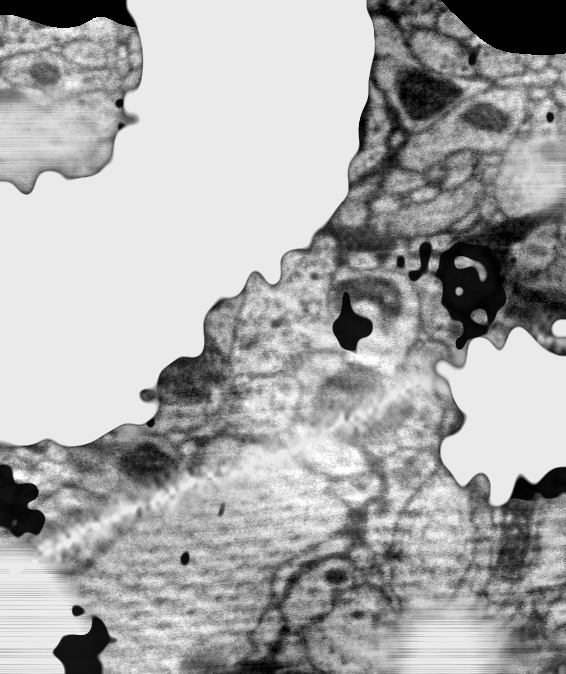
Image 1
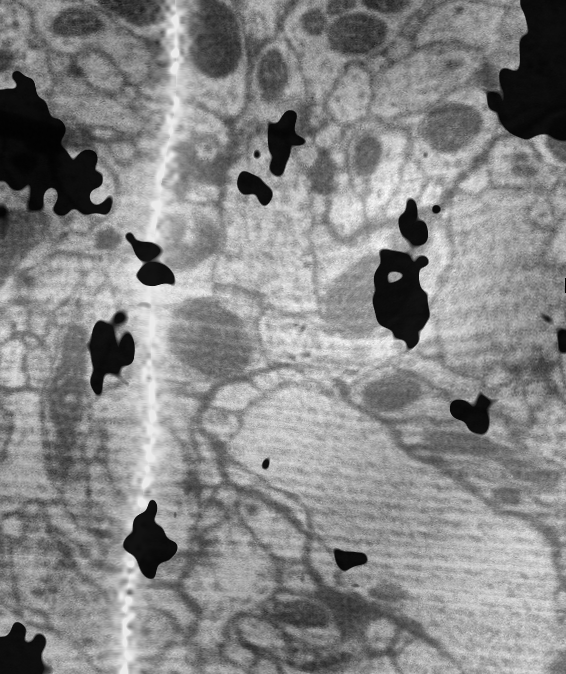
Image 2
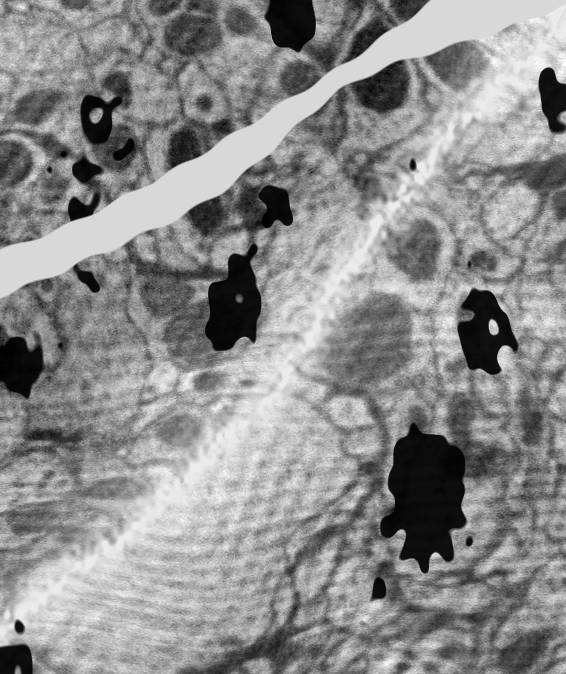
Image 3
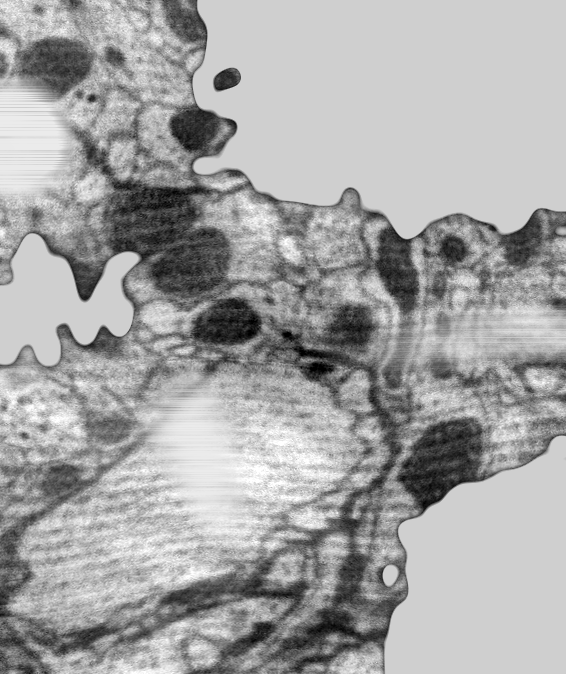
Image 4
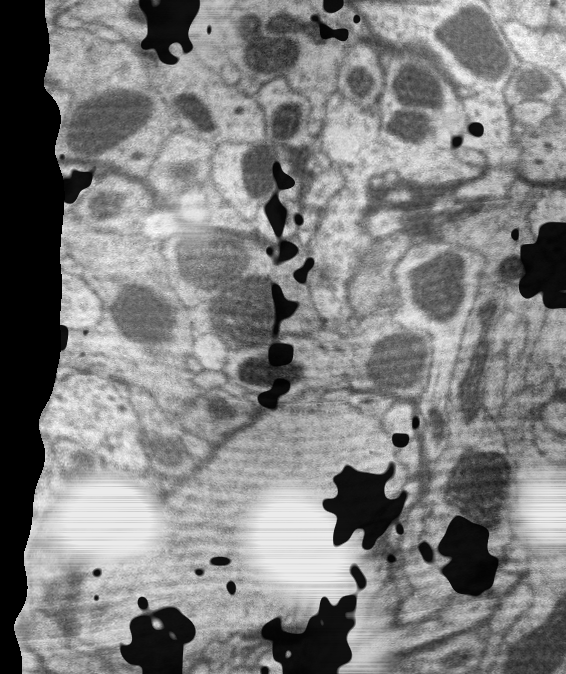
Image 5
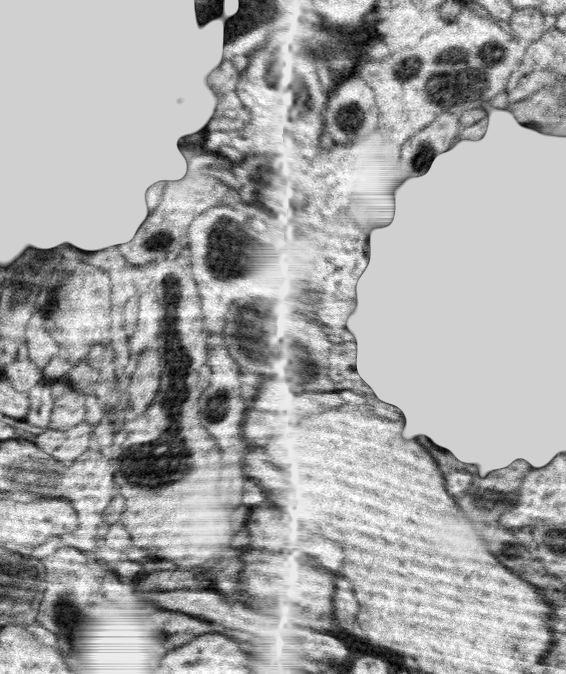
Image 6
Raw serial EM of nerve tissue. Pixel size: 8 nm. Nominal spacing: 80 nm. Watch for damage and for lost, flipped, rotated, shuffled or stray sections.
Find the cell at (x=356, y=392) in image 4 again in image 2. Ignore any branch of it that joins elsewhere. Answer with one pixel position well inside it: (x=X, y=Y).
(x=235, y=396)

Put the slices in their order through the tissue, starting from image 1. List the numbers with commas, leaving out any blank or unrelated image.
1, 2, 3, 6, 5, 4

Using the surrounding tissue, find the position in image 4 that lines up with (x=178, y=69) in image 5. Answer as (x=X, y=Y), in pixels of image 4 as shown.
(x=108, y=26)

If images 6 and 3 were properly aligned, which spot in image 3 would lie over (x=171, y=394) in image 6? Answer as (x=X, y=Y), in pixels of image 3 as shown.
(x=465, y=398)

